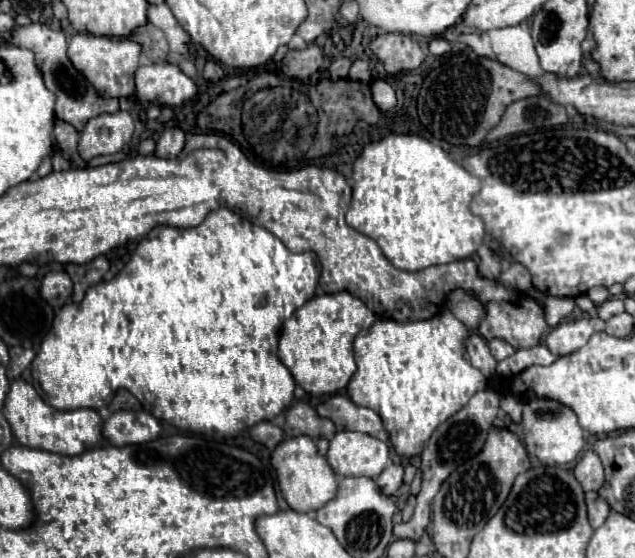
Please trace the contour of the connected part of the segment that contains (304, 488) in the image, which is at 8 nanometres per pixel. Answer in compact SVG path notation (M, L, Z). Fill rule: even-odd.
M296 436L280 442L272 452L272 466L278 474L282 496L296 512L316 512L324 502L330 502L336 496L338 478L332 466L328 466L328 460L318 454L316 442L308 436Z

